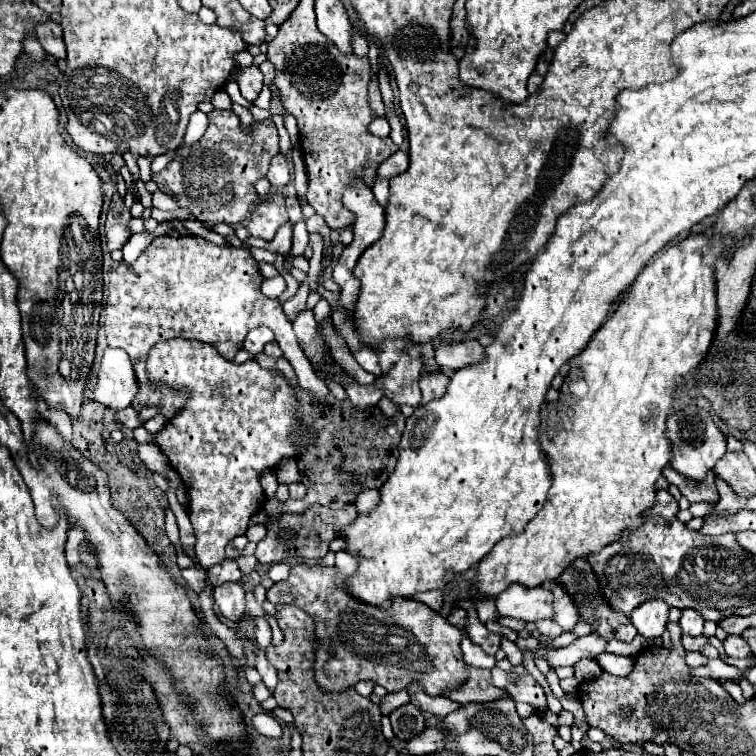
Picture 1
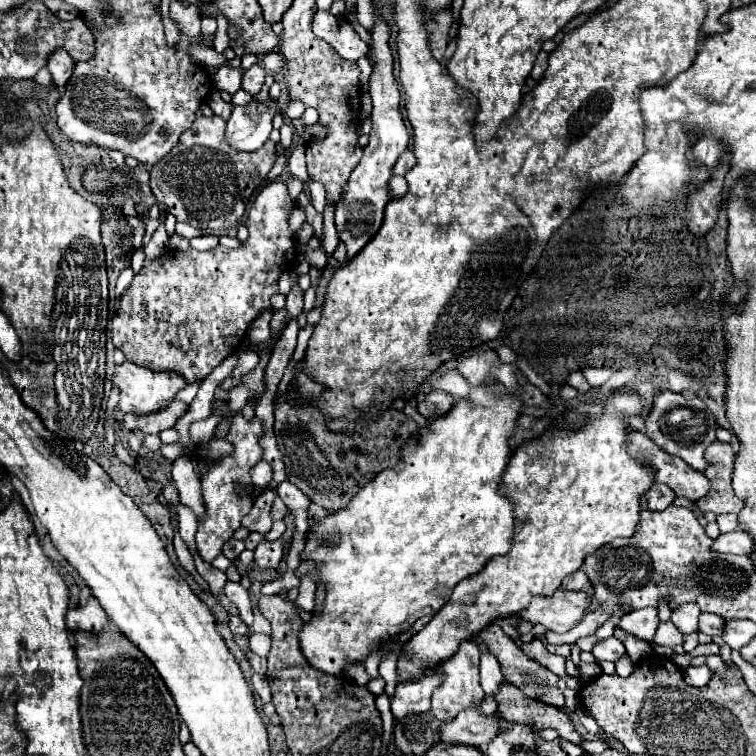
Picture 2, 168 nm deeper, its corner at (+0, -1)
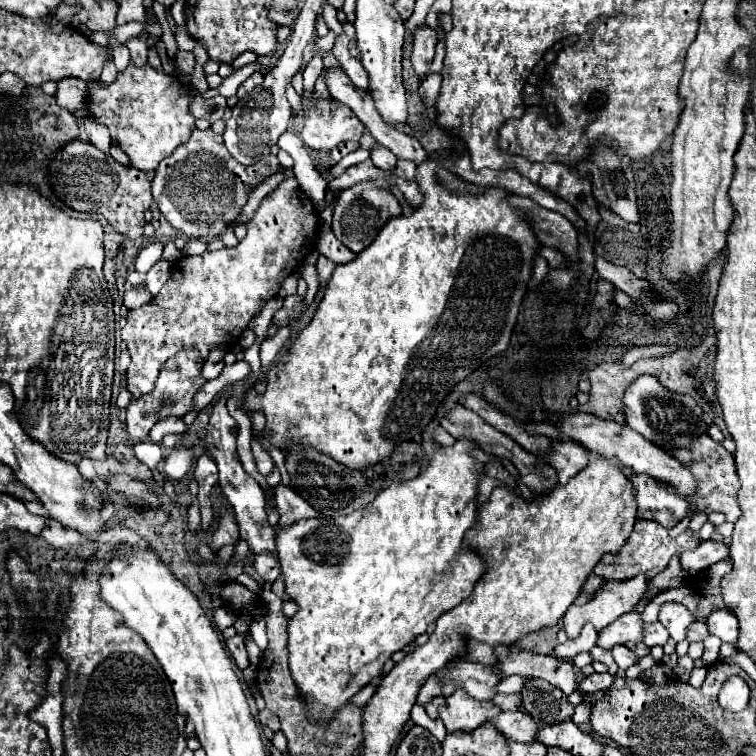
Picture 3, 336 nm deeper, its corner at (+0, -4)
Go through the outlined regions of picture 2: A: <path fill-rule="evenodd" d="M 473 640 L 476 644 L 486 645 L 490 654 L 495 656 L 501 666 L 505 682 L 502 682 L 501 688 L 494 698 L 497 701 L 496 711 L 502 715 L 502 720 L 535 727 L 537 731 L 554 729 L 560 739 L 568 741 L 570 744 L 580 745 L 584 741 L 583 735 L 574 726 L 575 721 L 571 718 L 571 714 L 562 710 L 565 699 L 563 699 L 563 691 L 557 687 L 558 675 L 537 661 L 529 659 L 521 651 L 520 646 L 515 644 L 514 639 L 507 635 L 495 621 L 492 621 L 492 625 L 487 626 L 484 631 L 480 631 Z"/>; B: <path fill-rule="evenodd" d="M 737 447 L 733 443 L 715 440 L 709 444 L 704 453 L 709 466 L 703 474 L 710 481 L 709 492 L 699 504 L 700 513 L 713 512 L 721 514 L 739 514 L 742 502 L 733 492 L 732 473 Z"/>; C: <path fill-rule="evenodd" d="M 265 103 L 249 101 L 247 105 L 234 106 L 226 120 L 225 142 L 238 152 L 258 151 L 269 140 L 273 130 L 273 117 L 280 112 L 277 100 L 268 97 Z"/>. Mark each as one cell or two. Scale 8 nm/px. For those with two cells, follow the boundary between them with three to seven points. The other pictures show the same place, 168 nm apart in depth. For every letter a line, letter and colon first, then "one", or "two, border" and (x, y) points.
A: two, border (505, 682), (514, 684), (533, 699), (562, 708)
B: one
C: one

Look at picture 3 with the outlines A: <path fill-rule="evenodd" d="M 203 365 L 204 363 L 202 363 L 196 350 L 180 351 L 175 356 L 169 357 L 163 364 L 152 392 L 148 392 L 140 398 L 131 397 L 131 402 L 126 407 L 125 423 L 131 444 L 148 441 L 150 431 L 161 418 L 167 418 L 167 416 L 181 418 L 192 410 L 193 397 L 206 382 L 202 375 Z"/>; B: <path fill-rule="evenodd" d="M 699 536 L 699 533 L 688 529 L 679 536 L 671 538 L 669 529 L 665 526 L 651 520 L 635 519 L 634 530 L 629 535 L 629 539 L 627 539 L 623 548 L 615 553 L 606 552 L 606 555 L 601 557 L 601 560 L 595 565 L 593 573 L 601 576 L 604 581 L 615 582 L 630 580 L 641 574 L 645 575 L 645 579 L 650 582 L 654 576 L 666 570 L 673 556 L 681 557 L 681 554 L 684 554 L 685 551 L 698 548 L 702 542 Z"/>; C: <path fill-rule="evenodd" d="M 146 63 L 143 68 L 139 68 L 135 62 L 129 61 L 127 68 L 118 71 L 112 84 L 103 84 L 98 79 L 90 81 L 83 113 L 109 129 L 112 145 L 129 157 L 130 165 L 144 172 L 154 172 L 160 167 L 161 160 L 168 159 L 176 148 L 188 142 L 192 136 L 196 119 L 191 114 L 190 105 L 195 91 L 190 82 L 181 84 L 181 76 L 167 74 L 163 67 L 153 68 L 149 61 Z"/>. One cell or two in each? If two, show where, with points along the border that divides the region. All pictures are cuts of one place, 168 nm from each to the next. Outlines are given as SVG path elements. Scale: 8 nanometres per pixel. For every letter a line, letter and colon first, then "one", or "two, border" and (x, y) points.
A: one
B: one
C: one

